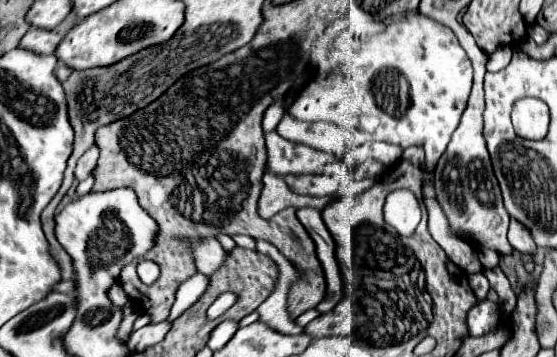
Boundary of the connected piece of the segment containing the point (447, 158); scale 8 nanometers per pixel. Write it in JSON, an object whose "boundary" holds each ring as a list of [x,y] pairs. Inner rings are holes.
{"boundary":[[[458,22],[458,28],[452,28],[460,40],[460,46],[466,50],[468,58],[472,60],[474,66],[474,86],[472,86],[472,94],[468,100],[468,108],[462,114],[460,126],[456,128],[446,152],[442,154],[442,158],[436,164],[436,178],[434,178],[434,188],[436,188],[436,198],[438,204],[442,206],[444,214],[450,220],[452,230],[458,234],[460,230],[474,234],[476,244],[492,248],[500,254],[512,254],[512,246],[506,240],[506,232],[508,232],[508,212],[504,210],[502,204],[502,194],[498,188],[498,180],[494,176],[492,170],[492,162],[490,162],[490,154],[486,148],[486,140],[484,140],[484,90],[482,90],[482,80],[486,74],[486,60],[488,56],[476,46],[476,42],[472,40],[470,32],[466,32],[464,24]]]}

